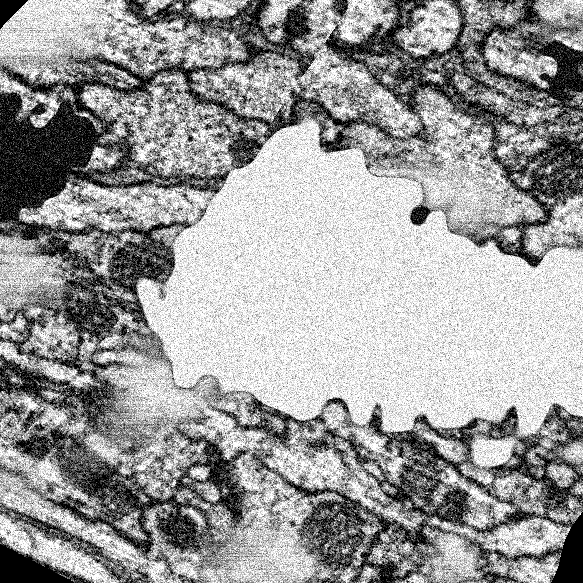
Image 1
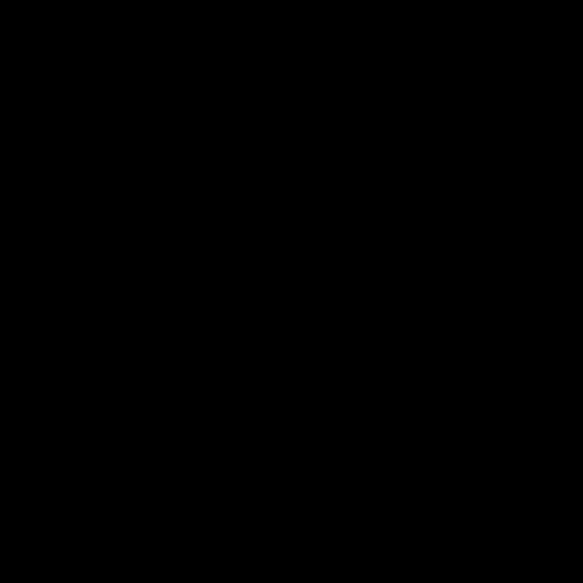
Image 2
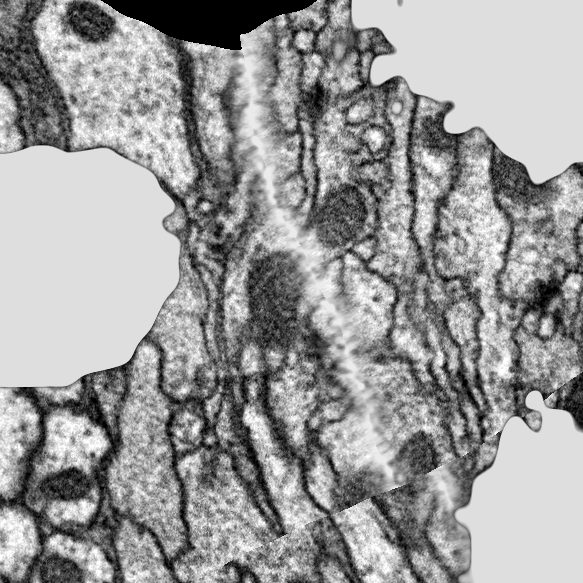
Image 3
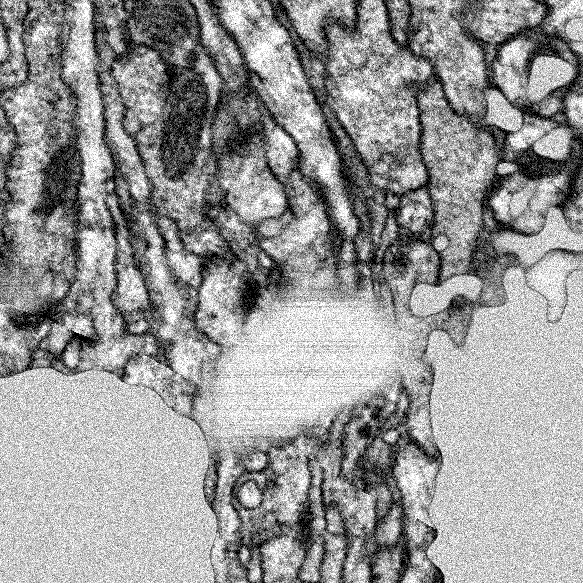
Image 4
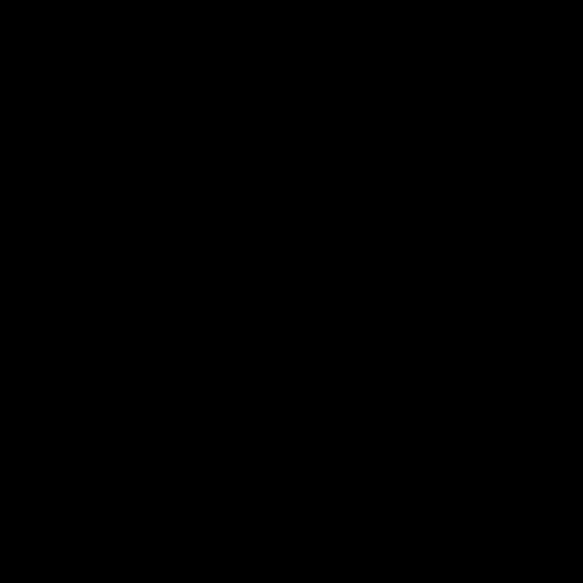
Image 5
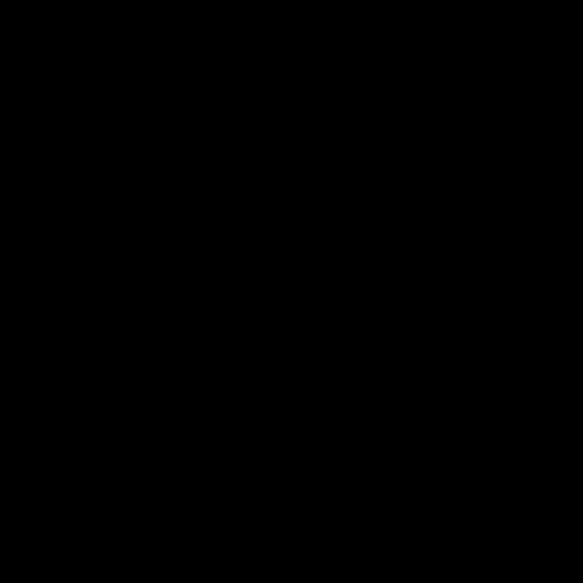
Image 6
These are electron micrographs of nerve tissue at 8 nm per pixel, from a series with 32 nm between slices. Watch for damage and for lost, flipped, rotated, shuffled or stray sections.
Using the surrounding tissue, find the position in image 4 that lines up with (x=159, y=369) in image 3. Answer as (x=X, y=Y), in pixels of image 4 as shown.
(x=440, y=276)

